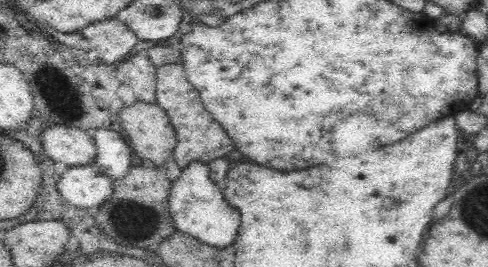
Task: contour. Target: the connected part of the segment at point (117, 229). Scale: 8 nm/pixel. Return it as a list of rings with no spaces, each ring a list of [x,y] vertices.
[[[146,165],[132,166],[126,177],[113,180],[113,186],[110,201],[98,208],[100,213],[96,215],[98,227],[108,233],[112,241],[151,251],[160,245],[160,241],[176,233],[168,202],[173,181],[169,179],[166,169]]]

